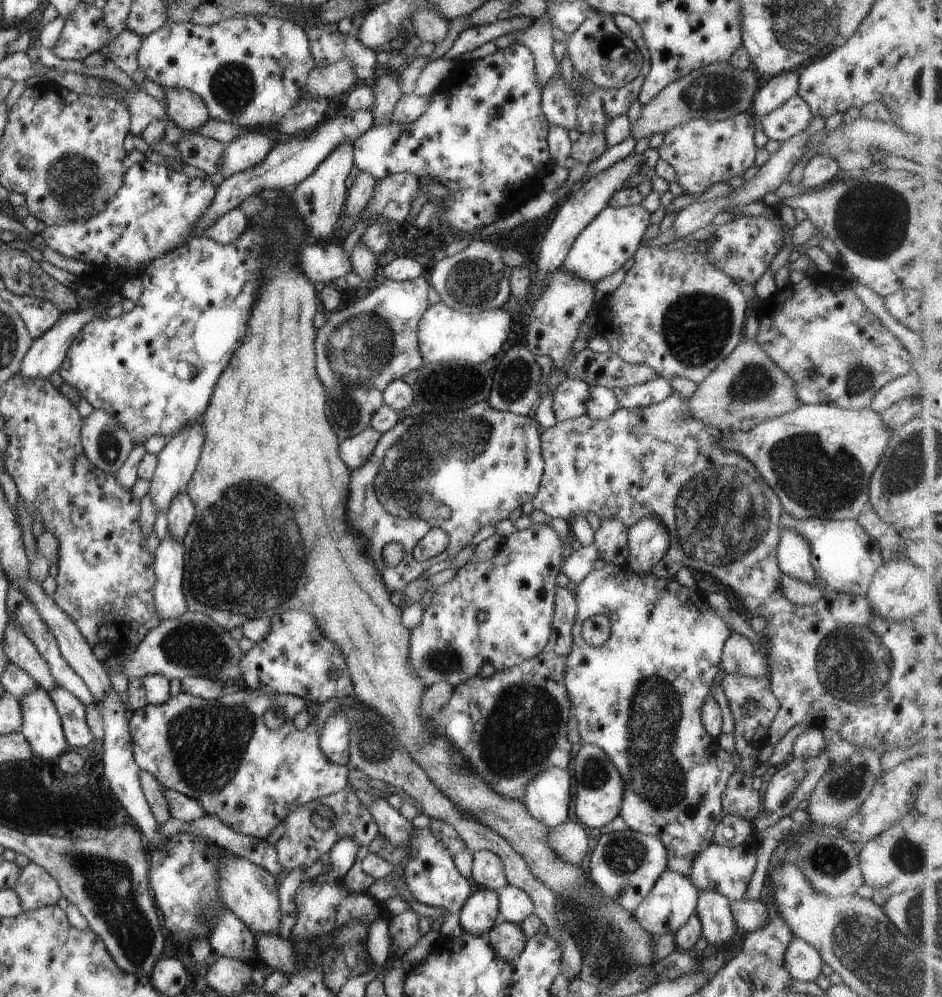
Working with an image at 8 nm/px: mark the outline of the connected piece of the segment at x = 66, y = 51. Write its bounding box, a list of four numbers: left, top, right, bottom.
[52,1,111,61]

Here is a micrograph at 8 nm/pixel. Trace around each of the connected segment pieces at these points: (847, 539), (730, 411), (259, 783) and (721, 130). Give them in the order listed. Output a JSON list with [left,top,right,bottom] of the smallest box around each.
[[779,512,884,596],[689,334,799,431],[129,686,350,839],[658,111,758,196]]

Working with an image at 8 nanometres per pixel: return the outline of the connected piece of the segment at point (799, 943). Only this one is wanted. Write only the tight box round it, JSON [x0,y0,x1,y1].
[785,938,825,981]

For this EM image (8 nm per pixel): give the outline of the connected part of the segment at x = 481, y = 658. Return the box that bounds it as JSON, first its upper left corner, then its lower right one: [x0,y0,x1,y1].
[408,516,564,687]

